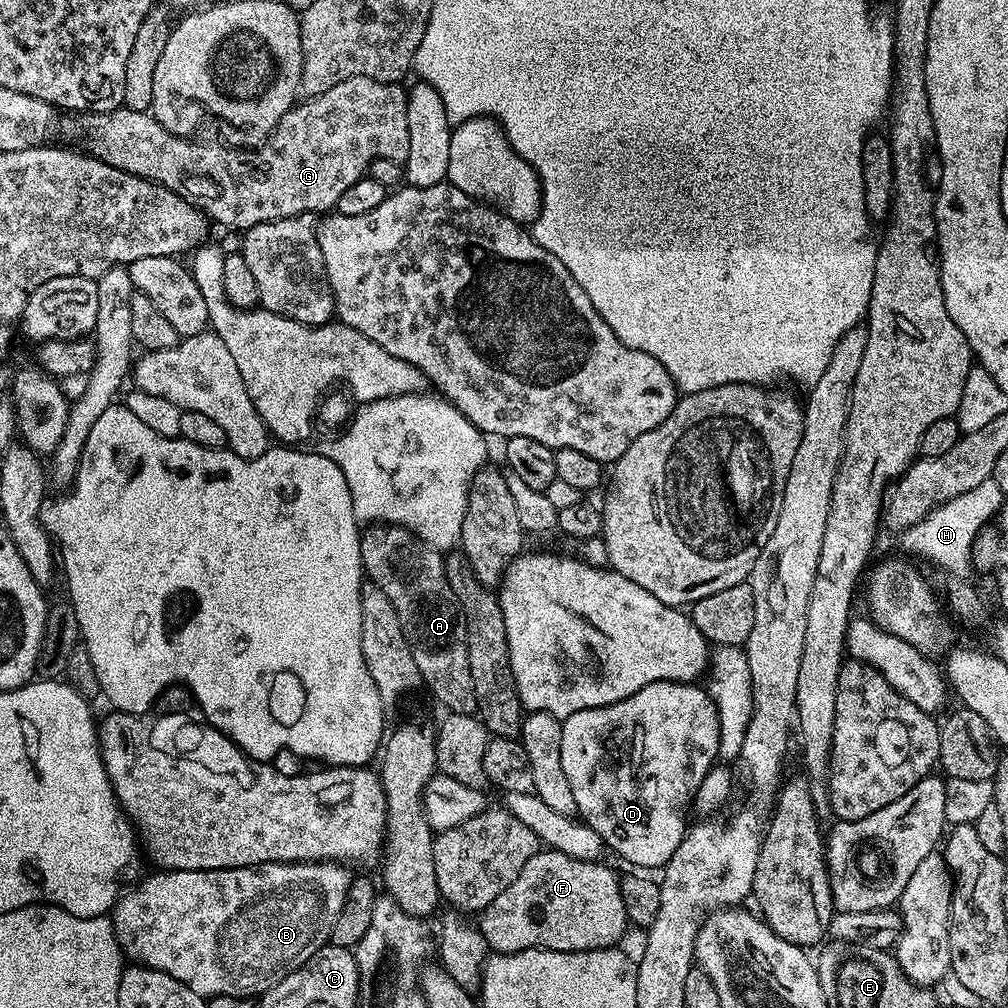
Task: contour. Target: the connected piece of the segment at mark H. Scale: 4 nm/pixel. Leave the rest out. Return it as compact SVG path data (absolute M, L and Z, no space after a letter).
M995 482L976 486L974 490L932 509L932 513L924 520L919 520L913 528L904 529L902 539L910 551L934 560L944 568L952 568L955 564L964 568L972 560L972 545L976 542L976 533L991 521L988 520L991 516L993 519L999 513L1005 502L1006 498Z

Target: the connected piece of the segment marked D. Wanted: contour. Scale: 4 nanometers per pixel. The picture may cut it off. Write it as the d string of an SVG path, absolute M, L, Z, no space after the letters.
M663 680L654 682L650 686L642 686L638 694L630 694L630 698L614 702L605 708L587 708L578 710L574 714L563 717L562 720L562 746L560 757L562 758L562 770L574 790L574 802L579 819L597 831L609 849L616 851L624 860L629 860L632 866L640 870L652 870L648 868L663 869L664 865L678 850L686 831L684 824L684 811L696 799L696 791L702 786L706 774L717 763L719 757L719 714L712 697L703 687L692 682L679 680Z

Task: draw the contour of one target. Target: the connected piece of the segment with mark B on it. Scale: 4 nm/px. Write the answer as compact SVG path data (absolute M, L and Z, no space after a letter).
M301 860L287 864L255 864L249 868L234 869L200 869L200 870L156 870L153 876L140 880L132 889L121 891L115 908L110 913L112 928L116 932L123 955L137 965L162 970L170 974L170 978L178 978L182 986L190 986L194 994L205 998L213 996L251 996L258 998L270 986L274 986L287 972L302 966L324 944L332 938L332 927L338 914L342 914L342 906L346 902L346 894L350 890L354 879L353 873L348 873L343 863L335 860Z

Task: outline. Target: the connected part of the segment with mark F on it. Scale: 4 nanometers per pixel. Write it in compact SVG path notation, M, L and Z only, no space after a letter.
M555 848L535 852L522 866L518 878L490 902L478 916L478 927L493 953L521 952L531 948L549 948L555 952L589 952L595 948L614 948L630 928L626 902L622 900L620 876L604 862L582 861Z

